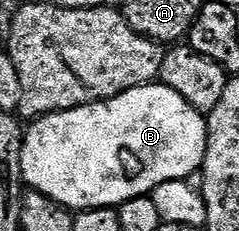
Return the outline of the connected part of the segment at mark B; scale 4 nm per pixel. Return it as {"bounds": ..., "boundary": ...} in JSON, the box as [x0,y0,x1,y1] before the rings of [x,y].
{"bounds":[22,83,206,211],"boundary":[[[151,83],[141,85],[140,87],[132,87],[128,91],[124,91],[120,95],[116,95],[107,101],[97,101],[91,105],[84,107],[76,107],[69,109],[63,113],[49,113],[47,117],[39,117],[33,122],[34,125],[25,130],[22,138],[22,179],[30,189],[40,191],[44,195],[48,195],[48,199],[56,199],[56,203],[60,203],[64,208],[71,211],[81,211],[84,209],[108,209],[117,207],[125,203],[128,199],[136,199],[153,194],[156,187],[160,187],[160,183],[168,183],[169,181],[184,181],[194,176],[201,170],[202,160],[206,154],[206,117],[194,109],[184,99],[180,99],[180,95],[176,95],[176,91],[172,91],[172,87],[161,83]]]}

